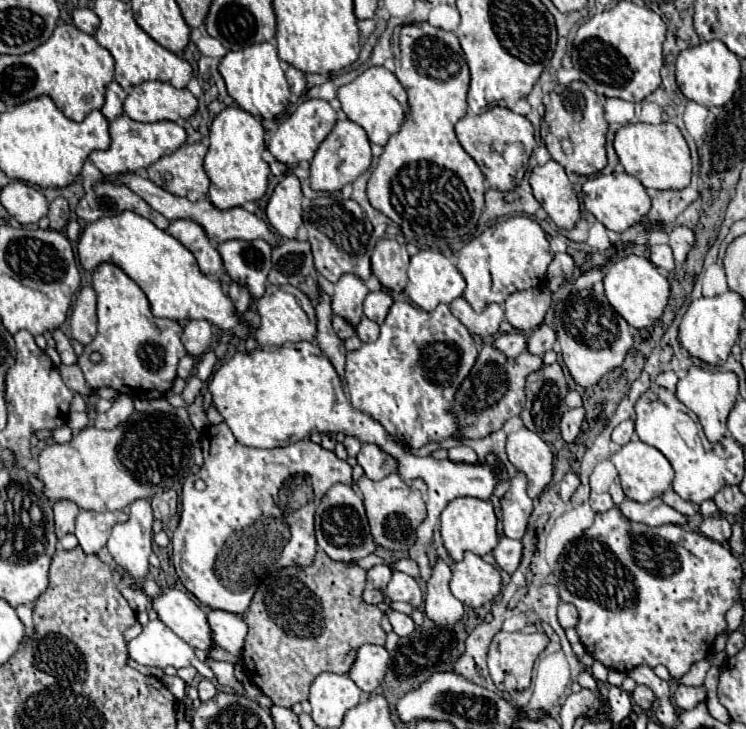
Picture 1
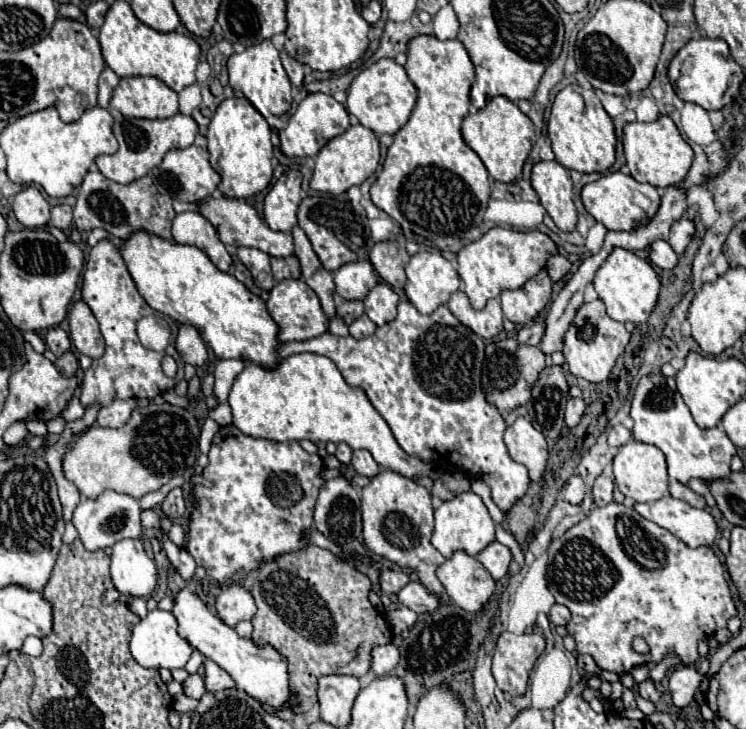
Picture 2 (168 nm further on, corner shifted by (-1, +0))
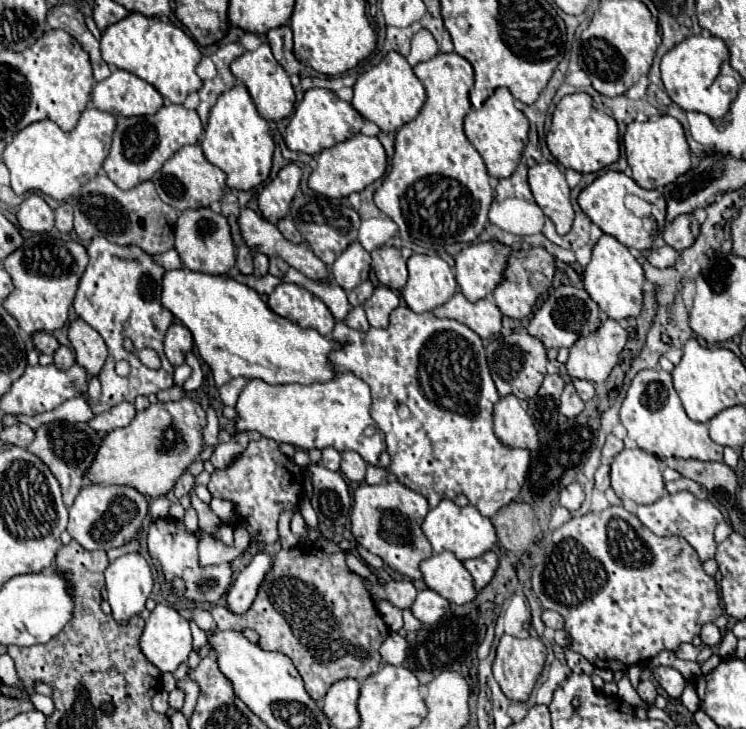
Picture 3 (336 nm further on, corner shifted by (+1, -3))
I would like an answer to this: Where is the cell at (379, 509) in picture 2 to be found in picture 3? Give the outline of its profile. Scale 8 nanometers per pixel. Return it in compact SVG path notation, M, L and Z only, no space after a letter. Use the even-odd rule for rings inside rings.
M383 481L379 485L361 483L353 493L353 513L351 513L351 533L355 541L373 555L379 555L385 565L393 571L403 573L409 579L421 581L419 563L433 555L427 537L421 531L421 523L429 511L427 499L397 481Z

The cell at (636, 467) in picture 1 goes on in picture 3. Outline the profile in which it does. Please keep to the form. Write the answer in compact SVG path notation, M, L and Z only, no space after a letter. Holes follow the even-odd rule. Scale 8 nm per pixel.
M625 447L611 463L611 487L619 499L649 505L667 493L661 473L663 465L655 455L639 447Z

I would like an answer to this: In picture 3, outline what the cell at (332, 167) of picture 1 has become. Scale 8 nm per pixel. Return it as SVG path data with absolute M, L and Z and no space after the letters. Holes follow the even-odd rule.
M363 133L353 135L347 141L341 141L329 149L323 149L317 157L317 169L309 177L309 187L325 197L347 197L355 191L363 191L367 185L383 177L387 169L387 155L377 137L367 137Z

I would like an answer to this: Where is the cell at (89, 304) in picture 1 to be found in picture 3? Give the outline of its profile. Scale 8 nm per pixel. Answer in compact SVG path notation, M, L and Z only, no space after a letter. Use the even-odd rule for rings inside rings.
M75 319L69 325L69 341L75 349L77 363L85 367L91 375L97 375L107 359L107 347L103 337L83 319Z

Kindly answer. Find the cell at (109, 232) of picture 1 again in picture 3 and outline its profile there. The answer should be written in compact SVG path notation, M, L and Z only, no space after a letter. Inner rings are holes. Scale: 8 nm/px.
M173 269L165 271L161 281L161 305L171 311L191 333L195 345L199 349L201 359L211 367L215 385L221 387L223 383L245 377L245 379L263 379L269 385L277 383L315 383L315 381L329 381L333 379L333 365L327 363L327 355L337 349L339 345L327 337L321 337L315 329L303 329L297 323L275 315L259 297L255 289L245 283L235 281L229 275L209 275L199 271L187 269Z

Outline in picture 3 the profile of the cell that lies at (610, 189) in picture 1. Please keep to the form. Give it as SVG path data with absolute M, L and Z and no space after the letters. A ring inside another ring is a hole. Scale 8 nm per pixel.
M607 171L603 175L599 175L591 185L587 185L579 197L577 197L577 203L581 205L581 209L585 211L585 215L607 235L613 235L617 241L621 241L623 245L627 247L635 247L639 251L647 251L651 247L651 233L649 229L645 229L645 221L635 217L633 213L629 213L623 205L623 199L627 193L633 193L633 195L639 195L641 199L649 201L653 205L653 217L663 217L665 215L665 199L659 191L647 191L647 189L641 189L631 177L627 177L625 173L619 173L619 171Z

